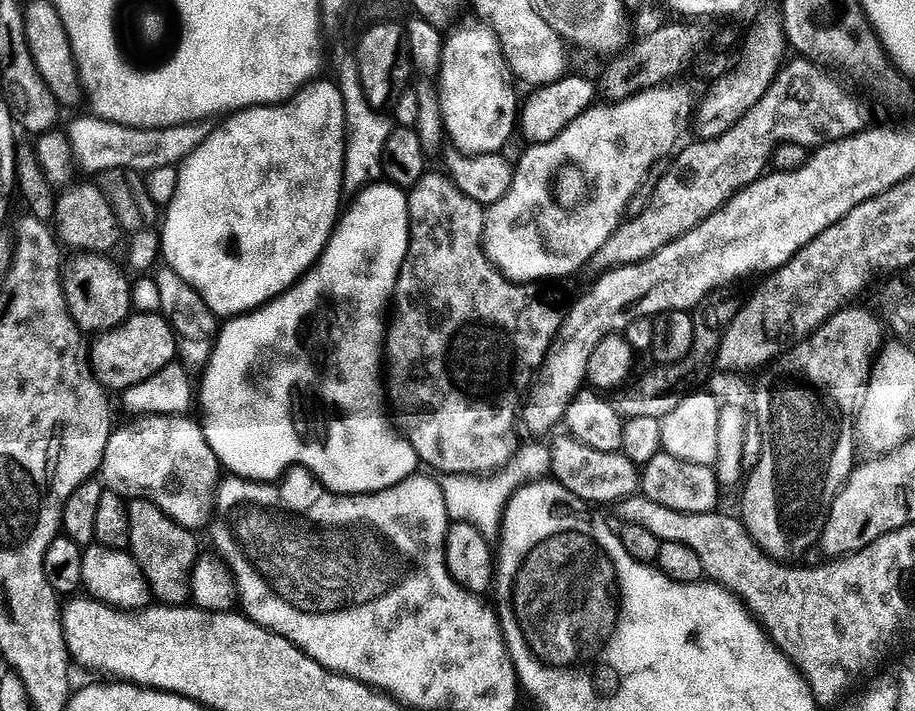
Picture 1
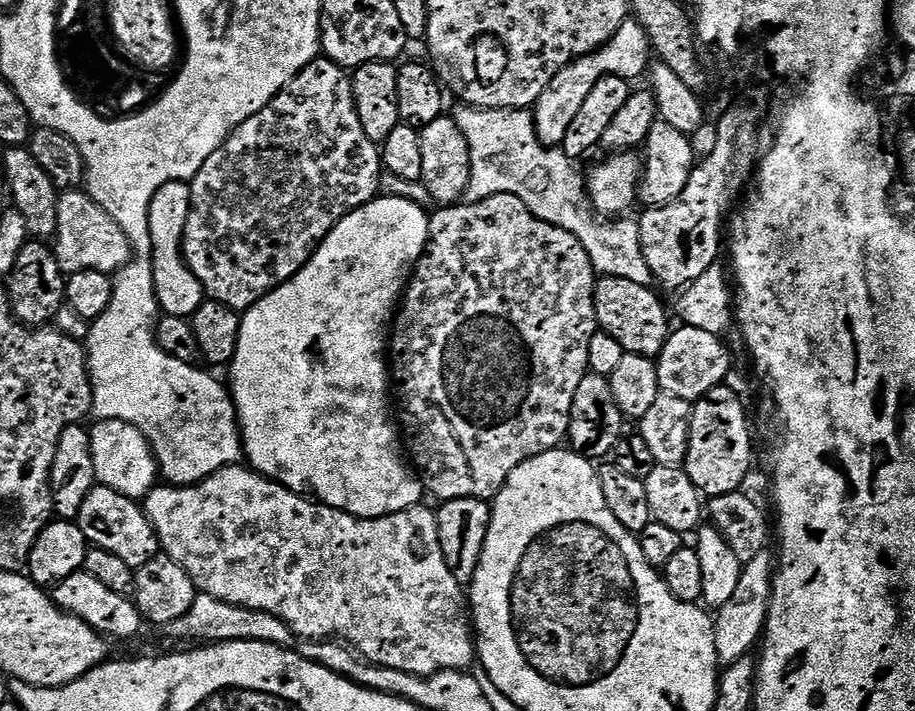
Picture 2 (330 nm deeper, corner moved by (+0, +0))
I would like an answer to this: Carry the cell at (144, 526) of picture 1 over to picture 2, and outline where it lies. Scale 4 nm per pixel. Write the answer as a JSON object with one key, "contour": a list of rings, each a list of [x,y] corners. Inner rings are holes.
{"contour":[[[97,486],[90,490],[90,494],[86,494],[86,502],[82,502],[78,523],[89,545],[106,549],[110,554],[114,554],[114,558],[122,558],[122,562],[126,562],[126,566],[134,570],[141,568],[151,556],[161,551],[160,539],[152,529],[152,523],[149,522],[143,507],[137,501],[117,496],[116,492],[109,488]]]}

